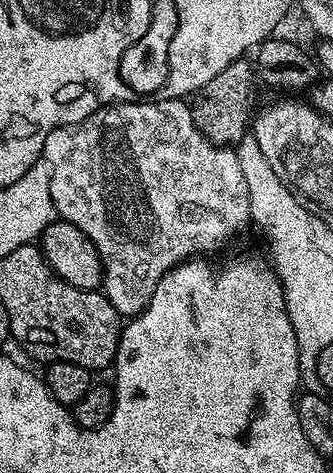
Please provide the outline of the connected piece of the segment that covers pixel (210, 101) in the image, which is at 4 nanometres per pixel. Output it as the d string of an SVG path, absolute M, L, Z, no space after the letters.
M237 59L199 88L190 99L192 119L206 139L216 146L234 147L248 133L253 86L257 84L254 65L248 59Z

